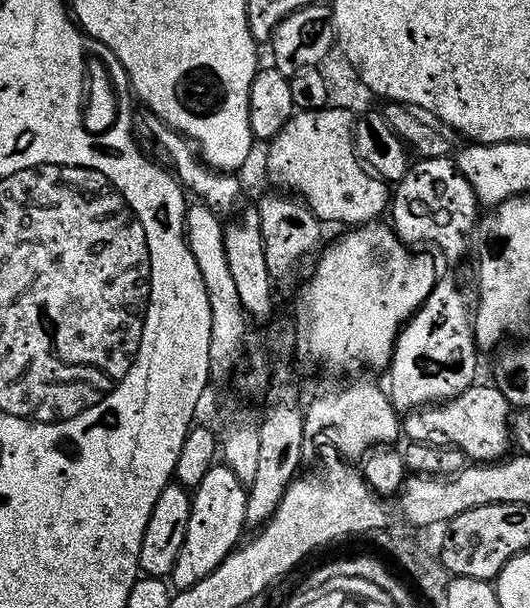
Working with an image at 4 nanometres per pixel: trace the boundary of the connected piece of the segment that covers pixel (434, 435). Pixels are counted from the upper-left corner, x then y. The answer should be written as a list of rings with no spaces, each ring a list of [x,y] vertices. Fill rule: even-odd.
[[[473,384],[448,402],[416,408],[401,422],[407,442],[427,442],[430,446],[454,446],[472,463],[498,462],[513,446],[513,408],[493,384]],[[507,450],[507,451],[506,451]]]

